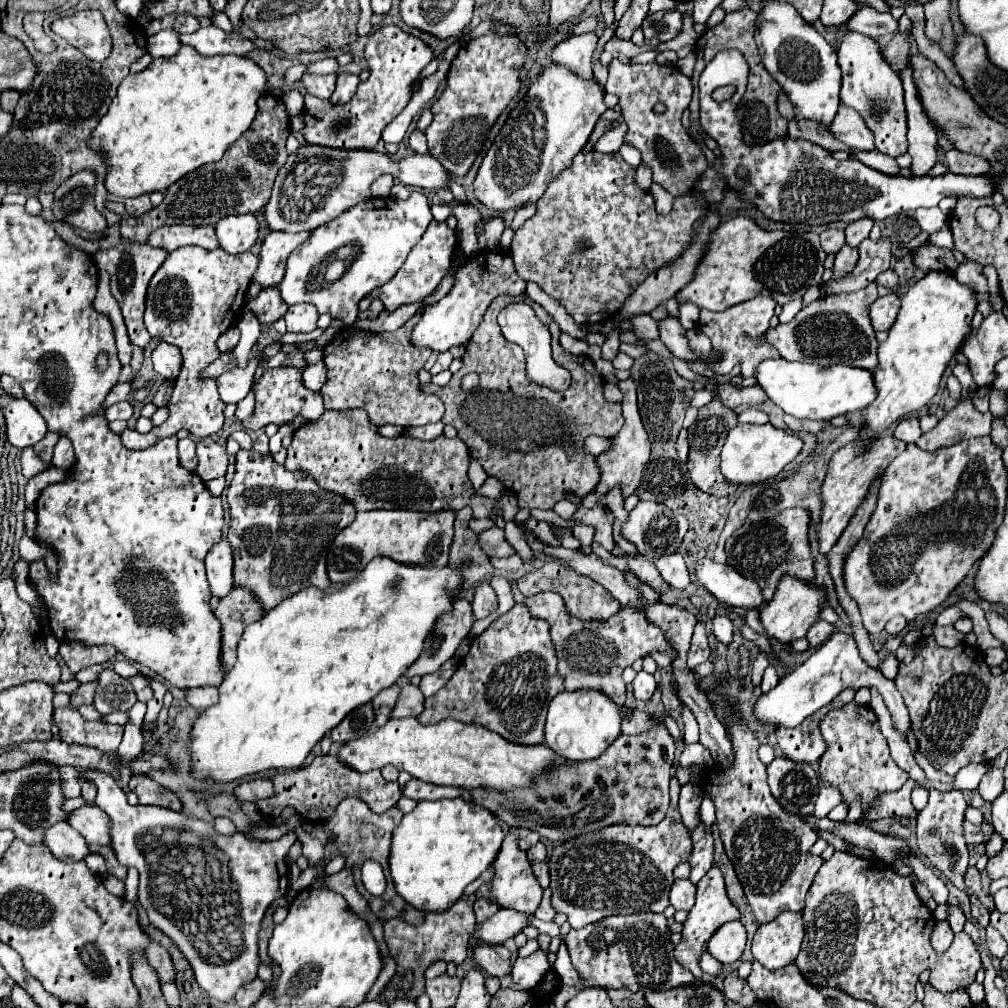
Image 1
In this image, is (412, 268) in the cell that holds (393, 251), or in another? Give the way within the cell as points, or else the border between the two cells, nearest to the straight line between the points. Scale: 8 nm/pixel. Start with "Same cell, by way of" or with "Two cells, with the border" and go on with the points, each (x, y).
Two cells, with the border (376, 289), (396, 275), (396, 272), (406, 261), (410, 250), (422, 239), (424, 232), (428, 229)

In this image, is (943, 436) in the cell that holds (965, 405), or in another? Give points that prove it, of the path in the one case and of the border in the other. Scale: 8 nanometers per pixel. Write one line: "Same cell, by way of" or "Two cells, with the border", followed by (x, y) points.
Same cell, by way of (950, 422)

